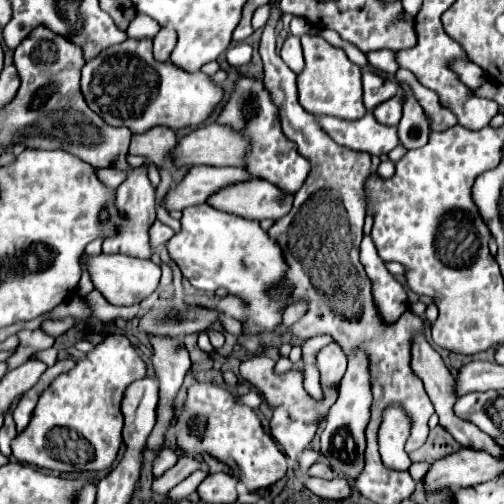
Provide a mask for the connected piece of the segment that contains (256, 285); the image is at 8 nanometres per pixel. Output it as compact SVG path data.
M196 204L196 206L188 206L182 210L182 232L176 234L172 240L168 240L168 252L174 258L174 262L178 264L178 268L182 270L182 276L190 280L190 284L196 290L216 290L220 286L228 288L228 292L238 294L246 300L246 304L250 306L250 318L244 322L246 334L262 334L262 332L272 332L276 328L276 324L280 322L280 310L286 304L286 300L274 300L268 298L266 288L272 282L278 282L284 272L286 272L286 262L282 258L280 248L274 244L274 240L260 228L260 224L256 220L246 220L222 210L212 208L210 204Z

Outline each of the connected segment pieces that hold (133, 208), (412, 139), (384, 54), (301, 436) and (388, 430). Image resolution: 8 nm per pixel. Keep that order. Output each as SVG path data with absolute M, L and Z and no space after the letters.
M148 164L134 168L128 174L126 182L122 182L118 186L116 208L126 212L128 222L114 238L104 240L104 244L102 244L104 254L126 254L126 256L136 256L136 258L150 258L152 252L150 252L150 244L148 244L148 228L156 220L156 210L154 210L154 186L148 180L148 168L150 168Z
M400 82L400 84L402 84L402 90L406 94L406 98L404 98L404 116L398 124L400 144L406 150L422 148L428 142L428 134L430 134L428 116L426 116L424 108L418 104L418 100L414 98L414 92L412 92L410 84L408 82Z
M376 50L376 52L368 52L366 54L368 62L384 72L396 72L398 64L394 60L394 52L392 50Z
M276 408L270 420L270 434L274 436L274 440L278 440L278 446L292 460L300 458L302 450L312 442L316 432L316 424L300 424L298 420L292 420L292 416L284 412L284 408Z
M390 404L384 408L382 424L378 430L378 448L386 468L408 470L410 458L404 450L404 444L410 436L410 428L412 418L404 412L400 404Z

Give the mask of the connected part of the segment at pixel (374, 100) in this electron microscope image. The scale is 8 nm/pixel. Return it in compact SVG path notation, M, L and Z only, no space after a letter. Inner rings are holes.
M364 72L362 76L364 82L364 106L372 112L378 104L386 102L388 98L398 94L398 82L382 78L372 72Z

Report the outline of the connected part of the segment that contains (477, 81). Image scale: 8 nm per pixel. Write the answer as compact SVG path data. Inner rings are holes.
M456 60L452 62L452 70L458 72L460 80L464 84L468 84L468 88L480 88L480 84L486 82L486 76L484 76L484 70L478 66L478 64L472 64L472 62L464 62L464 60Z

